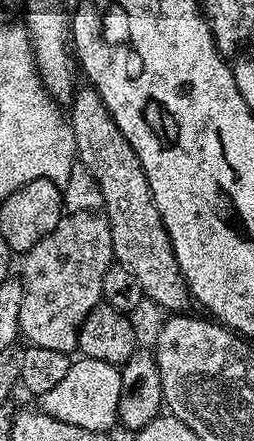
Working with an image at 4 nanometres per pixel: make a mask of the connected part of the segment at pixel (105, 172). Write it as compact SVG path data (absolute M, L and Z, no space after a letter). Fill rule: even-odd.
M83 86L76 91L71 97L69 119L78 163L87 167L101 186L102 211L113 234L114 263L118 267L120 264L127 276L137 278L137 286L141 286L148 301L168 308L168 313L182 313L186 309L183 307L189 304L187 281L177 266L171 239L161 222L161 214L153 202L145 170L133 146L129 146L121 130L117 130L117 122L113 122L95 88Z

